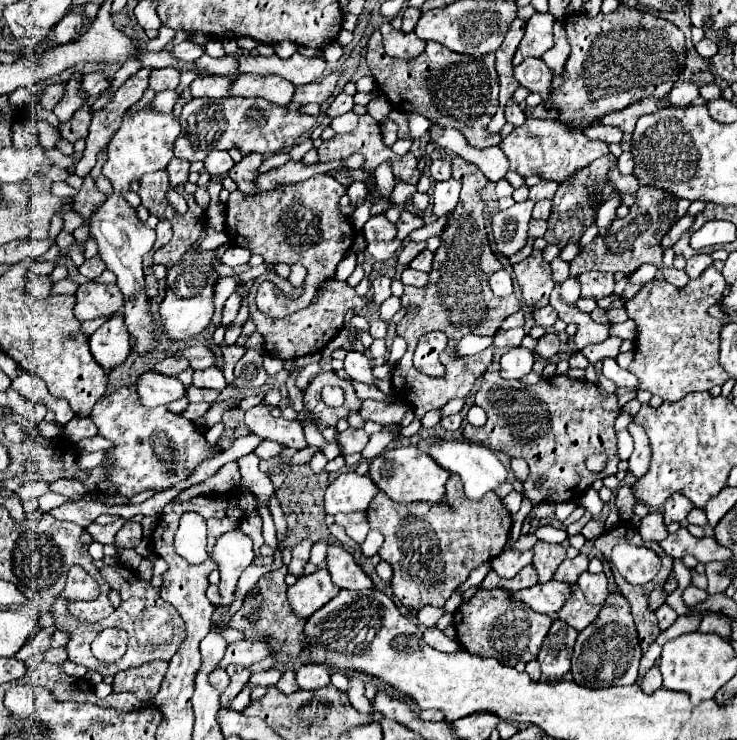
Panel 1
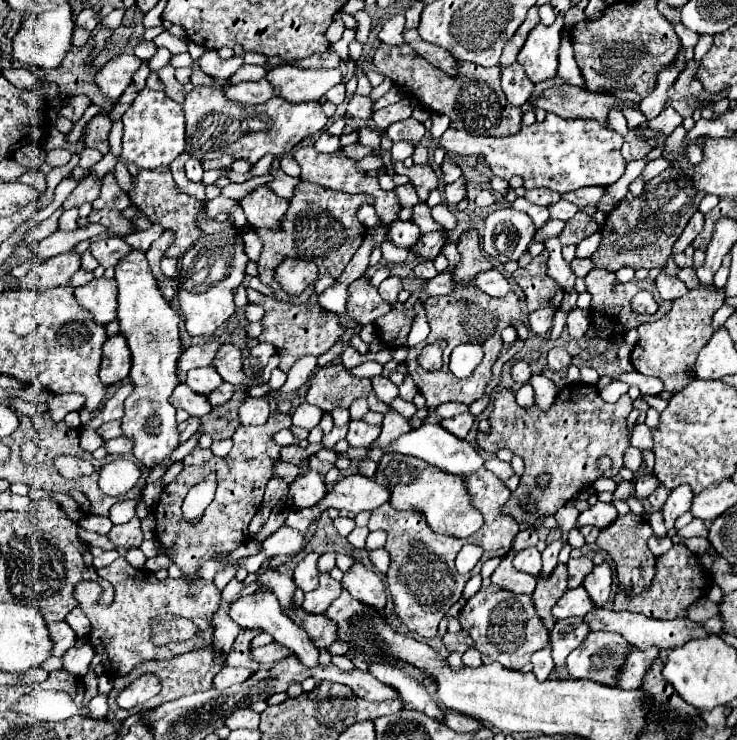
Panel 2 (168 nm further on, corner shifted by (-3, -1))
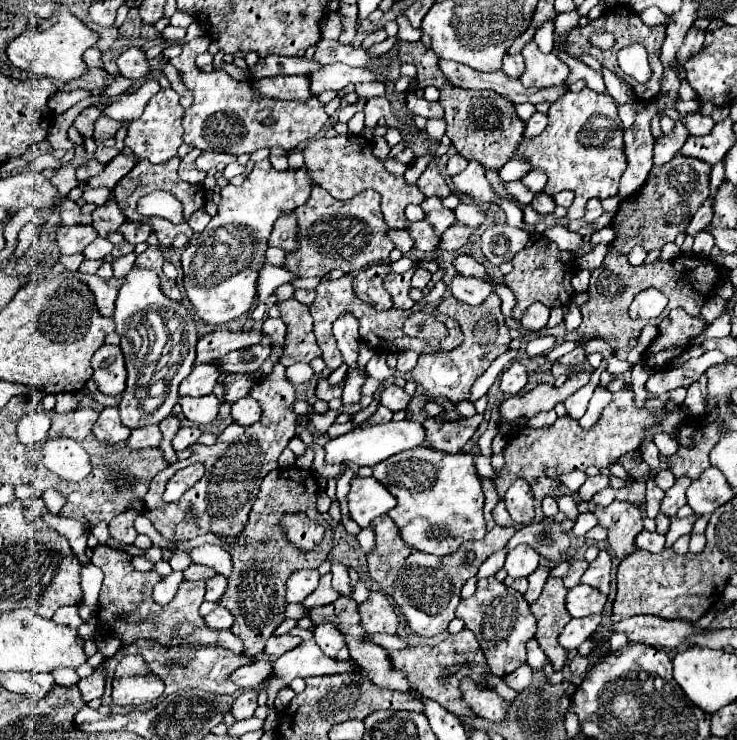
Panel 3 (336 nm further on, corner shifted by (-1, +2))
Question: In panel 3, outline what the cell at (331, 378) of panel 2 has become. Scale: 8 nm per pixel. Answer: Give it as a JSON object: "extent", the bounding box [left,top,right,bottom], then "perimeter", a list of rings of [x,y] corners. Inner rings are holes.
{"extent":[317,380,343,402],"perimeter":[[[319,380],[319,384],[317,384],[317,398],[319,400],[329,402],[333,398],[341,398],[341,394],[343,394],[343,386],[331,386],[327,380]]]}

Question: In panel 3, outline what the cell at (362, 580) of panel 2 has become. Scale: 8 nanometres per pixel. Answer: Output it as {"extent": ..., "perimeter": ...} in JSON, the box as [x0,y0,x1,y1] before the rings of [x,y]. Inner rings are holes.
{"extent":[359,592,399,634],"perimeter":[[[371,592],[369,600],[359,604],[359,612],[367,634],[397,634],[399,616],[381,592]]]}

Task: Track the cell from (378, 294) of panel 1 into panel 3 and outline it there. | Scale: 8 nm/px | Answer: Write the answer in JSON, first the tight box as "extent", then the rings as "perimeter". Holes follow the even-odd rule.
{"extent":[387,268,415,308],"perimeter":[[[415,268],[403,272],[403,274],[389,274],[387,276],[387,290],[393,296],[393,306],[395,308],[413,308],[415,300],[409,298],[411,290],[411,276],[415,274]]]}

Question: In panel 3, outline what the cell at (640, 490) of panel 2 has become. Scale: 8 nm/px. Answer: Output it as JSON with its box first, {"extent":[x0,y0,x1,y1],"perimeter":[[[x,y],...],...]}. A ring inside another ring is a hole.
{"extent":[655,468,675,490],"perimeter":[[[663,468],[661,472],[655,474],[655,482],[657,482],[657,486],[661,490],[669,490],[675,484],[675,476],[673,476],[673,472],[669,468]]]}

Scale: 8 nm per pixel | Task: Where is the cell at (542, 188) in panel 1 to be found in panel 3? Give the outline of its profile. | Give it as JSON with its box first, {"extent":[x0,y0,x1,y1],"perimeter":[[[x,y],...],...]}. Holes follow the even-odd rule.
{"extent":[531,192,555,214],"perimeter":[[[545,192],[537,194],[537,198],[531,202],[531,206],[533,206],[533,210],[535,210],[537,214],[551,214],[551,212],[555,210],[553,198],[551,198],[549,194],[545,194]]]}

